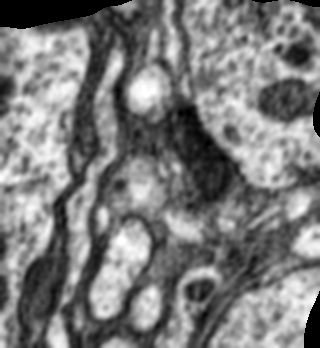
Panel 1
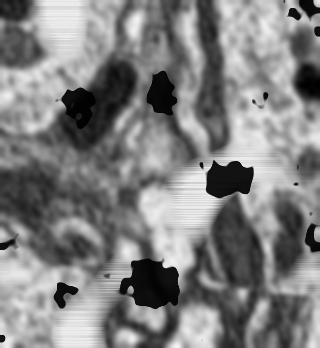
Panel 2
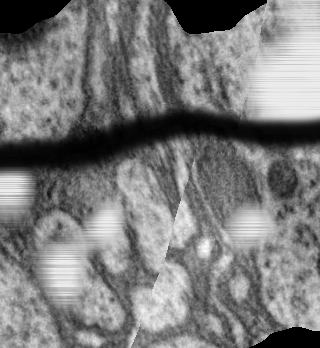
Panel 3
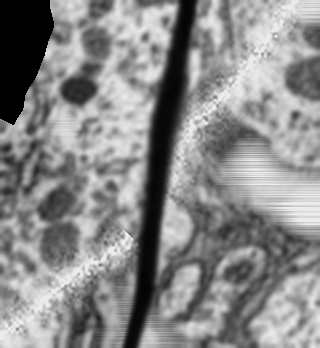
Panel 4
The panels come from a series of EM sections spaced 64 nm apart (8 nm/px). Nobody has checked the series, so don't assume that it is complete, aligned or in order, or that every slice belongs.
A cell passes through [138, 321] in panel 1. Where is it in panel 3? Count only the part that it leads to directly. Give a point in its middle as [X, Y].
[112, 246]

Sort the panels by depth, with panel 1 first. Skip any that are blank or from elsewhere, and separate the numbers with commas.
1, 4, 2, 3

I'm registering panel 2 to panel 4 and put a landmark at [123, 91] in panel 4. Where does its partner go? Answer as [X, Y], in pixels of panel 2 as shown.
[271, 86]

